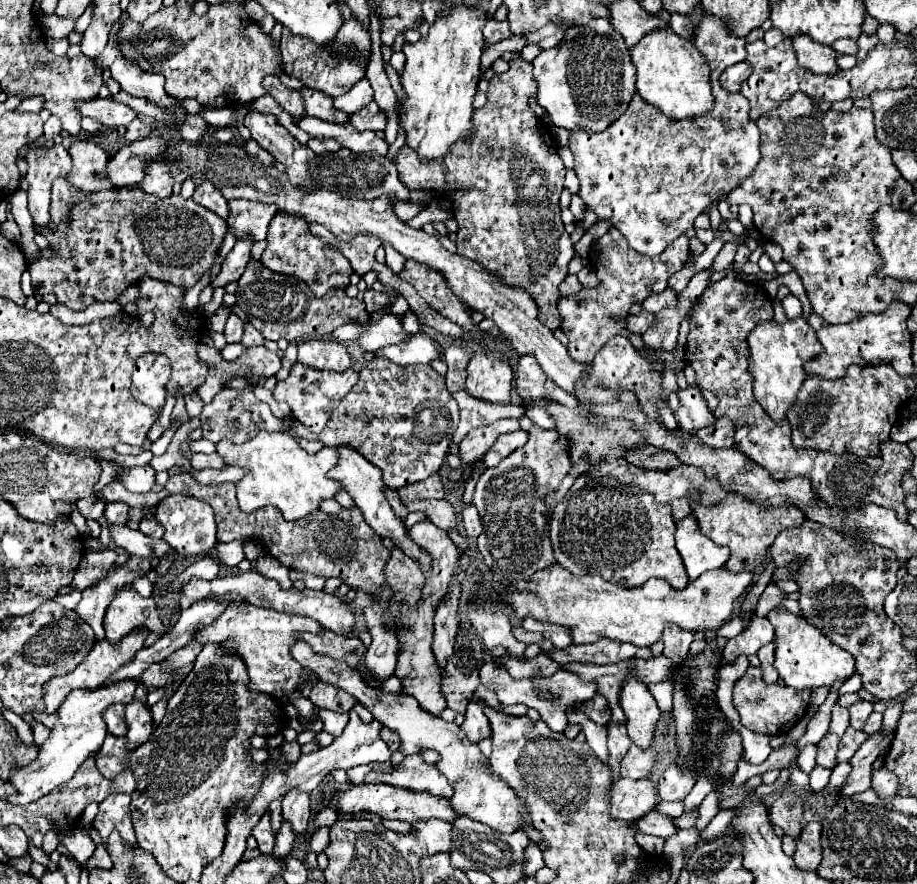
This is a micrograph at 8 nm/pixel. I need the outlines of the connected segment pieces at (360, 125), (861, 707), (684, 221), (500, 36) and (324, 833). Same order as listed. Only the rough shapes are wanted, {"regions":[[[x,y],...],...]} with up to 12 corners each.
{"regions":[[[369,102],[351,116],[351,126],[363,130],[385,130],[387,114]],[[861,700],[849,708],[851,726],[863,730],[873,712],[871,702]],[[703,16],[715,108],[673,122],[635,94],[569,138],[579,196],[659,256],[761,160],[719,86],[747,40]],[[489,18],[483,36],[489,44],[511,38],[507,22]],[[322,827],[310,839],[316,854],[325,850],[330,841],[330,829]]]}

